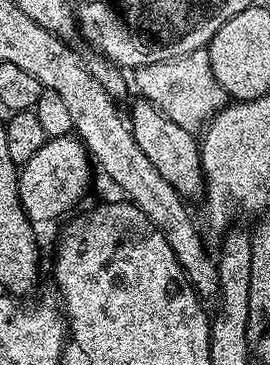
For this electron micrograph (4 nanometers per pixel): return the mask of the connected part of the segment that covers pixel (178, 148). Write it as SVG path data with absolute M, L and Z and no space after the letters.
M137 99L137 104L132 108L130 127L134 134L134 142L138 142L138 150L150 158L150 163L174 190L185 198L203 197L204 171L200 161L200 146L197 137L189 129L178 126L178 122L170 122L166 114L162 114L148 100Z

